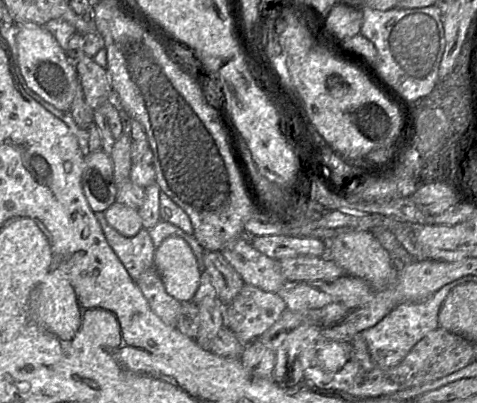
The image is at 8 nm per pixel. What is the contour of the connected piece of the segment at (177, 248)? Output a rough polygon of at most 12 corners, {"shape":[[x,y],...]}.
{"shape":[[166,238],[154,268],[170,296],[193,299],[201,272],[185,239]]}

